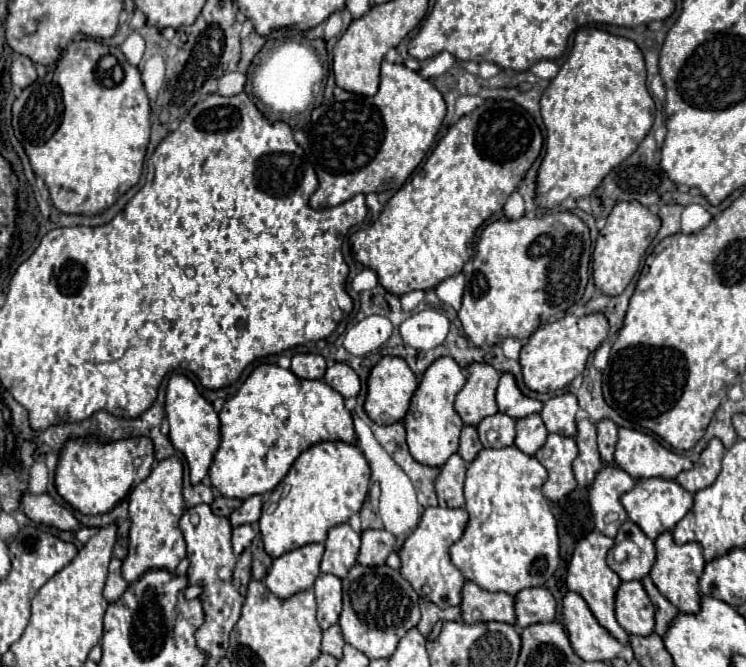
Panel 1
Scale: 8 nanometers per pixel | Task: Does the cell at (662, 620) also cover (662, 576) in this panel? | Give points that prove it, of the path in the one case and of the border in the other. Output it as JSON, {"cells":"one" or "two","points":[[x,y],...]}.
{"cells":"two","points":[[649,574],[657,589],[665,597],[668,597],[673,605],[677,606],[678,612]]}

